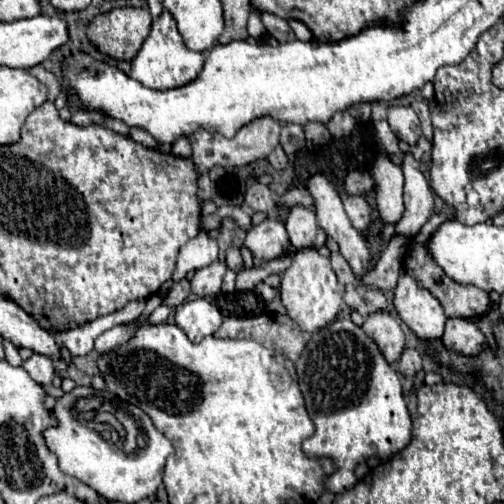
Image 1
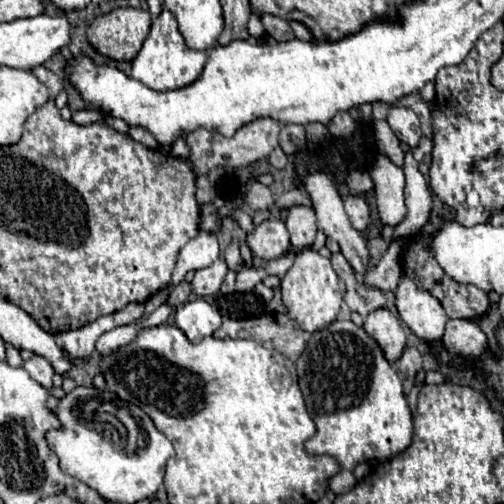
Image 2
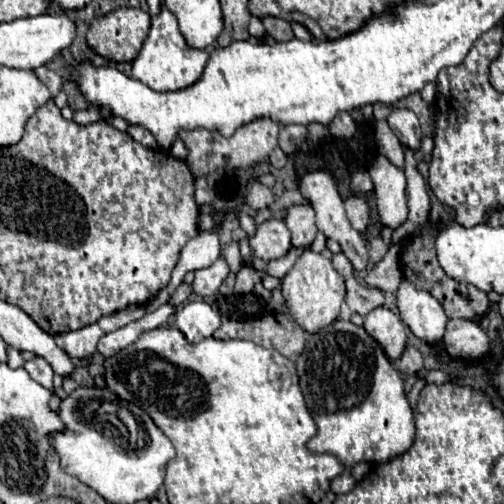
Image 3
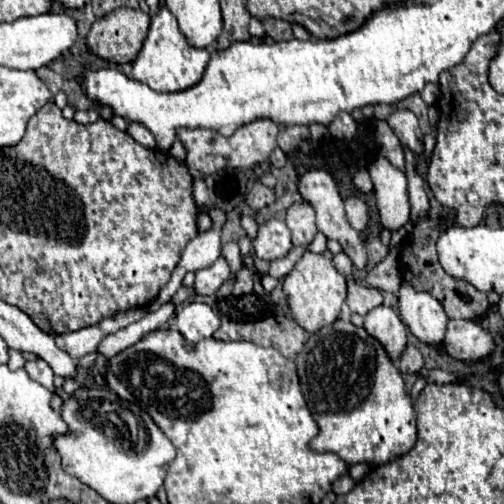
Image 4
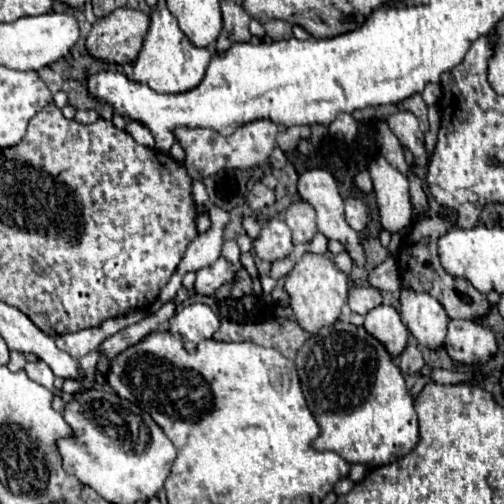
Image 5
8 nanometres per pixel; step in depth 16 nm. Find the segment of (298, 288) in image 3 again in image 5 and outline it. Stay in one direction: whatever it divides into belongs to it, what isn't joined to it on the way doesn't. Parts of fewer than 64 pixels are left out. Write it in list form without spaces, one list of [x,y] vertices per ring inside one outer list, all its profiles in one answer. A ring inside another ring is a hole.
[[[306,252],[300,262],[292,268],[292,272],[286,278],[286,292],[290,296],[290,306],[294,310],[294,316],[298,324],[310,332],[316,334],[324,326],[332,326],[340,314],[342,306],[348,302],[348,292],[352,288],[352,280],[348,274],[340,272],[332,258],[326,258],[322,254],[310,254]]]

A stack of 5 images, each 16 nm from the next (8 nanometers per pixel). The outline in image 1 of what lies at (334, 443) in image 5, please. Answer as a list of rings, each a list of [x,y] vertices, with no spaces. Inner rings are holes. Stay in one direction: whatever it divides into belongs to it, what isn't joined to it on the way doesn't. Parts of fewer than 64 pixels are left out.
[[[334,320],[314,332],[296,362],[300,390],[308,414],[316,426],[314,436],[304,440],[308,456],[330,456],[338,470],[328,476],[326,488],[334,494],[348,492],[358,482],[354,468],[368,458],[388,460],[412,440],[412,416],[402,394],[396,370],[386,362],[380,348],[352,320]]]

